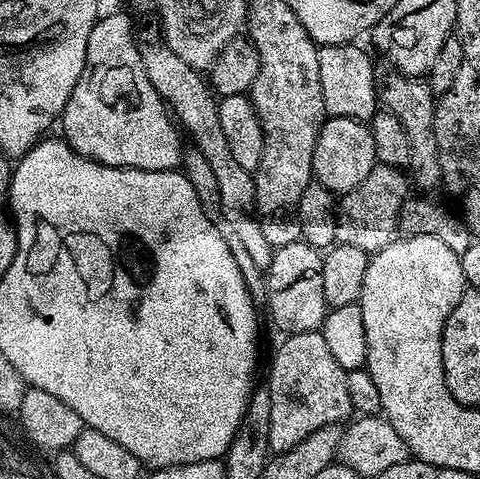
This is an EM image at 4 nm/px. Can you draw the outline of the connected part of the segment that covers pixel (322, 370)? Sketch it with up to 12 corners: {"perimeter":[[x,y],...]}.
{"perimeter":[[322,331],[271,360],[270,451],[353,412]]}

